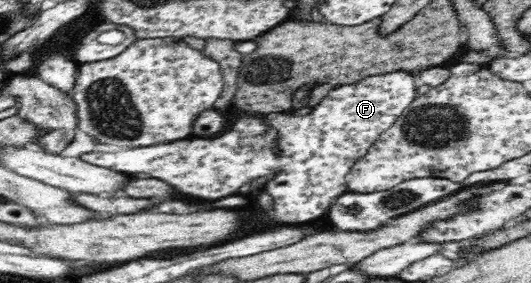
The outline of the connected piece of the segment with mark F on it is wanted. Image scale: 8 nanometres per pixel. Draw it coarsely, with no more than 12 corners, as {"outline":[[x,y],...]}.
{"outline":[[398,70],[271,113],[268,222],[310,222],[416,98]]}

